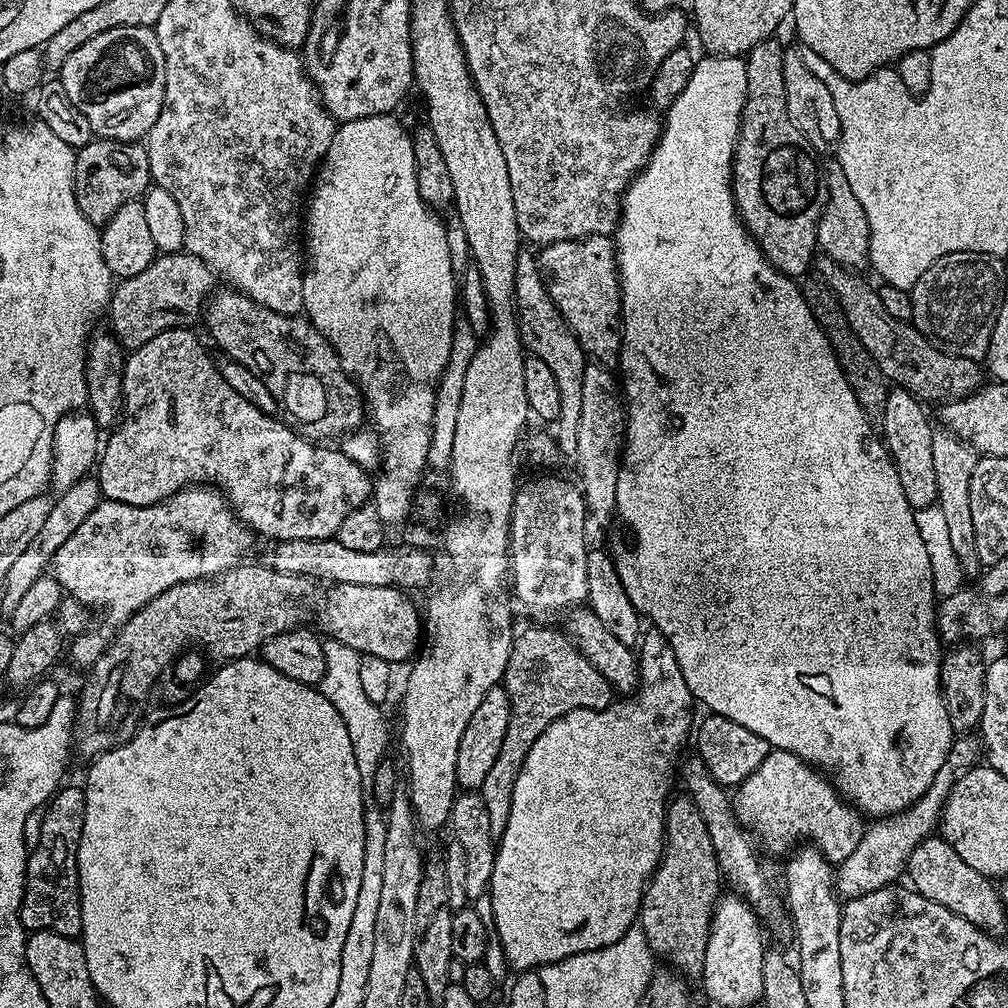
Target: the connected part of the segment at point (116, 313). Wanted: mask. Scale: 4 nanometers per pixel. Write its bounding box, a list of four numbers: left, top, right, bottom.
[108,250,218,350]

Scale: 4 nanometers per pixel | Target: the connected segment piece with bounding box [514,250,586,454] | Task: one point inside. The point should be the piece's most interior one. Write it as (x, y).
(543, 332)

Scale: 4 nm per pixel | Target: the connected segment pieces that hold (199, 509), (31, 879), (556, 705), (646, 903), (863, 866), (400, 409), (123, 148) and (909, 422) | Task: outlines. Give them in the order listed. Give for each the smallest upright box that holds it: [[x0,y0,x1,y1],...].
[[50,488,252,630],[20,787,84,937],[478,628,614,838],[638,794,722,978],[834,734,982,901],[302,114,458,526],[74,138,151,226],[878,387,938,510]]

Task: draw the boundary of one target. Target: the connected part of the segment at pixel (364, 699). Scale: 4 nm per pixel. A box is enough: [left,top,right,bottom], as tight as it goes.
[318,638,389,782]

